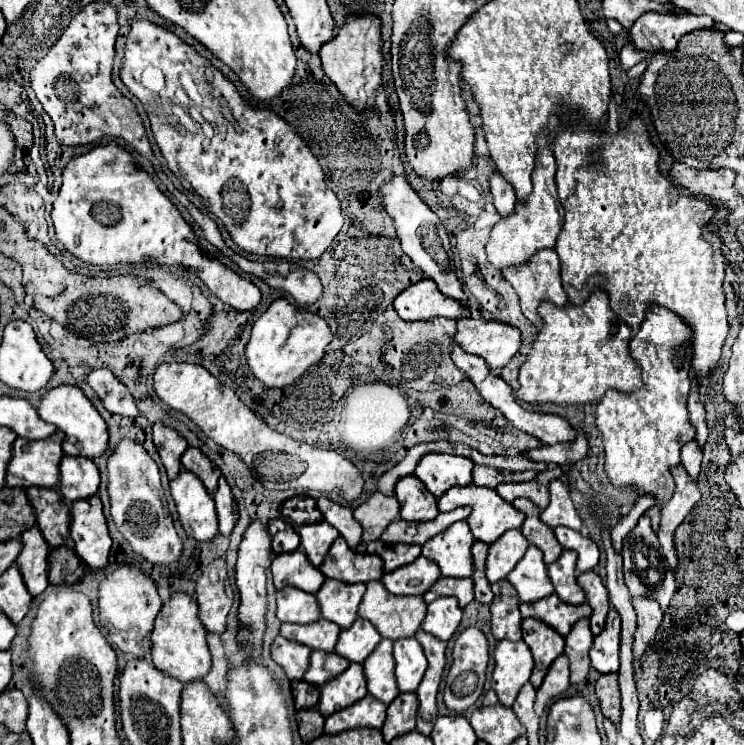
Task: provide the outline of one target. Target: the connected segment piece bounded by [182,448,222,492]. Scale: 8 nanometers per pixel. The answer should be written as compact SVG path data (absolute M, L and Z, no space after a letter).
M186 448L186 452L182 454L182 466L190 472L194 472L202 484L206 486L208 492L214 492L216 486L218 486L218 478L222 476L220 468L214 466L208 456L204 456L200 452L200 448Z

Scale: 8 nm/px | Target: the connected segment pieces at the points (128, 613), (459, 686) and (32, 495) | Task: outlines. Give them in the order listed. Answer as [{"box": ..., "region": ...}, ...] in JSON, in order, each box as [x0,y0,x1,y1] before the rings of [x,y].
[{"box":[98,564,162,658],"region":[[[122,564],[110,572],[98,586],[98,616],[100,626],[108,630],[112,644],[128,656],[148,658],[150,654],[150,632],[154,628],[154,618],[162,608],[162,600],[156,592],[154,580],[136,566]]]},{"box":[444,628,488,712],"region":[[[466,628],[460,632],[454,644],[452,652],[452,666],[446,678],[446,690],[444,690],[444,702],[450,710],[454,712],[464,712],[468,710],[482,694],[482,686],[486,680],[486,666],[488,666],[488,640],[478,628]]]},{"box":[26,488,70,548],"region":[[[26,488],[28,500],[36,514],[36,524],[50,548],[66,544],[70,532],[70,508],[64,504],[60,494],[52,488]]]}]

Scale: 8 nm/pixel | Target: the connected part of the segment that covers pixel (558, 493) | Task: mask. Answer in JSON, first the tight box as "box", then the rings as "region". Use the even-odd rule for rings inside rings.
{"box":[540,480,582,530],"region":[[[552,480],[548,486],[548,492],[550,492],[550,504],[546,510],[540,512],[540,520],[550,528],[568,526],[572,530],[580,530],[582,520],[570,500],[568,486],[562,480]]]}

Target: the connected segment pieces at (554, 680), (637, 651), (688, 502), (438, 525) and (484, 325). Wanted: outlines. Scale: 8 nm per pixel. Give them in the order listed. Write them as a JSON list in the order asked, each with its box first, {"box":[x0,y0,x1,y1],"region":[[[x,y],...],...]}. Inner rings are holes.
[{"box":[534,654,570,716],"region":[[[560,654],[548,668],[548,674],[544,676],[544,682],[542,686],[536,690],[536,704],[534,704],[534,710],[536,714],[540,716],[544,712],[544,706],[548,700],[560,696],[566,688],[568,688],[568,676],[570,676],[570,670],[568,670],[568,660],[564,654]]]},{"box":[632,596,662,662],"region":[[[648,596],[632,598],[636,616],[638,616],[638,626],[634,632],[634,662],[640,662],[644,652],[654,644],[656,630],[662,622],[662,610],[660,604]]]},{"box":[656,464,700,568],"region":[[[682,464],[672,468],[672,476],[676,480],[676,490],[674,490],[670,502],[666,502],[662,506],[662,520],[660,520],[660,528],[656,534],[658,534],[660,546],[662,546],[664,558],[668,560],[668,564],[672,568],[676,568],[678,560],[676,560],[676,550],[674,550],[674,530],[682,524],[682,520],[688,516],[688,512],[700,500],[700,490],[698,490],[696,482],[688,476],[688,472]]]},{"box":[382,508,470,544],"region":[[[456,508],[450,510],[446,514],[438,514],[434,520],[430,522],[404,522],[404,520],[394,520],[384,532],[382,532],[382,542],[386,544],[398,544],[398,542],[406,542],[406,544],[426,544],[432,536],[440,534],[442,530],[446,530],[450,524],[458,522],[458,520],[466,520],[470,514],[470,508]]]},{"box":[454,320,520,370],"region":[[[456,320],[454,342],[468,354],[482,356],[492,370],[502,368],[520,348],[520,330],[496,320]]]}]

